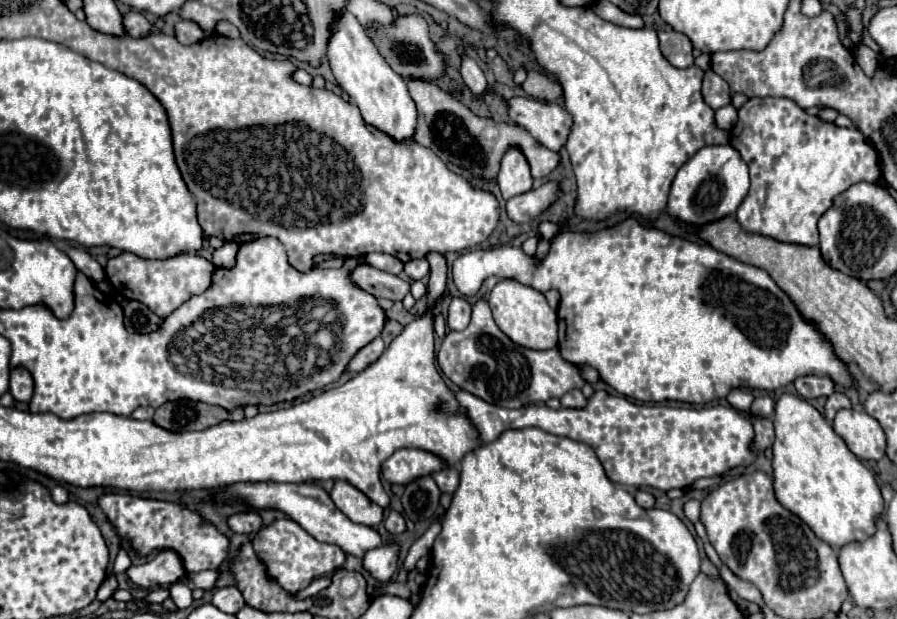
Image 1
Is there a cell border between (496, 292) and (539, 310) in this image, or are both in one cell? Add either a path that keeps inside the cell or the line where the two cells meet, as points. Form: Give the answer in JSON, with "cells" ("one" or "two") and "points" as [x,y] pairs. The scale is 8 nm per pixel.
{"cells":"one","points":[[518,290]]}

